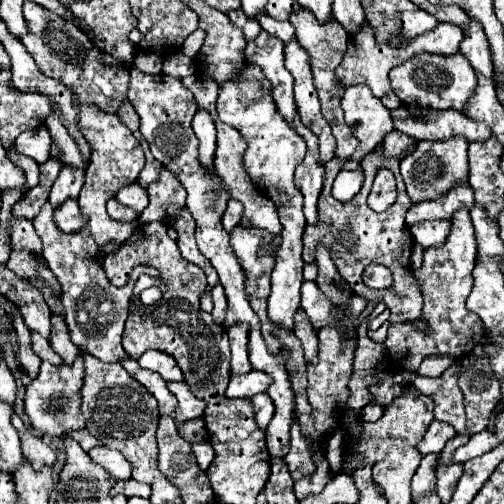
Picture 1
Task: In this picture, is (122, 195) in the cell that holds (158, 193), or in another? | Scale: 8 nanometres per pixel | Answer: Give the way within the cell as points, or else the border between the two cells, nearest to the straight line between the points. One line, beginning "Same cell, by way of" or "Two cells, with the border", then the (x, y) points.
Two cells, with the border (138, 215), (149, 205), (146, 189)

